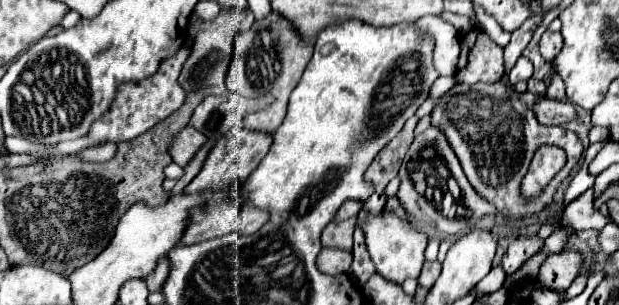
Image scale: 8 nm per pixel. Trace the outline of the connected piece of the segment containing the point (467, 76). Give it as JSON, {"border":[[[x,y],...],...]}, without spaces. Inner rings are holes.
{"border":[[[473,29],[461,39],[461,57],[457,67],[459,83],[495,83],[503,77],[503,49],[483,31]],[[469,47],[469,57],[465,59]]]}

